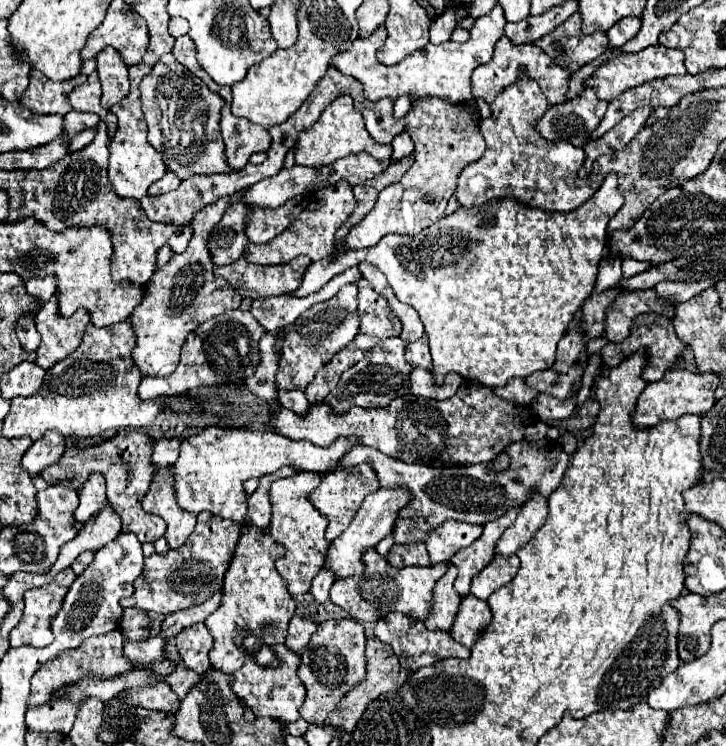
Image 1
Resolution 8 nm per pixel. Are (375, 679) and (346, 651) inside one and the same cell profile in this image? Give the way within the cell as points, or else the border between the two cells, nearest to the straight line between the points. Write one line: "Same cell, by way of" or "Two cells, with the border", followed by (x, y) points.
Two cells, with the border (325, 723), (328, 715), (337, 709), (341, 700), (360, 681), (365, 679), (367, 675), (367, 659), (365, 656), (367, 640)

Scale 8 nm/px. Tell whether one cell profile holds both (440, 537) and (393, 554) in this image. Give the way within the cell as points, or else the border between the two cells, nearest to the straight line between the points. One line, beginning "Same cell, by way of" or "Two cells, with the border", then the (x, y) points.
Two cells, with the border (424, 542), (426, 549), (428, 550), (428, 555), (432, 565)

